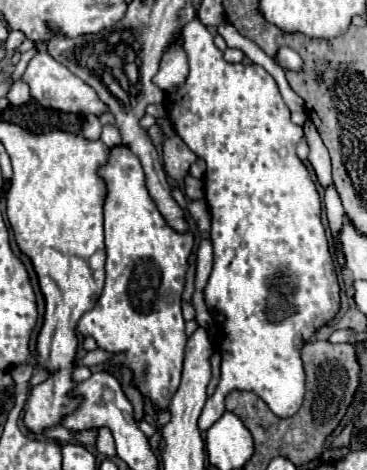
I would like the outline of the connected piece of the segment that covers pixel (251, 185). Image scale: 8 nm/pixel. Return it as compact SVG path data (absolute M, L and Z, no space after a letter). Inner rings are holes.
M193 20L191 24L187 24L187 28L183 28L183 48L187 52L189 58L189 76L187 82L177 90L177 92L169 92L165 96L167 108L169 108L169 118L175 126L177 136L197 154L207 162L207 172L205 172L205 198L209 202L211 208L211 244L213 244L213 270L211 276L207 280L205 286L205 304L209 308L217 308L223 316L221 322L221 336L219 336L219 350L223 354L223 362L221 362L221 380L217 384L217 390L213 392L213 396L207 400L203 414L199 418L199 428L207 430L213 422L217 422L223 412L225 412L225 398L229 392L233 390L249 390L255 392L267 406L269 410L279 416L279 418L291 418L295 416L295 412L299 412L301 404L303 404L303 396L305 396L305 370L303 370L303 362L301 362L301 354L299 348L321 328L325 326L329 320L335 318L335 314L339 312L339 278L335 274L335 264L333 264L333 256L329 252L329 242L325 236L325 228L321 224L321 200L317 194L317 188L305 168L305 164L297 158L295 154L295 146L303 136L303 128L295 126L291 122L291 112L287 108L287 104L283 102L283 96L279 92L277 82L273 80L273 76L257 64L229 64L223 60L223 52L213 44L213 36L209 34L209 30L199 22Z

